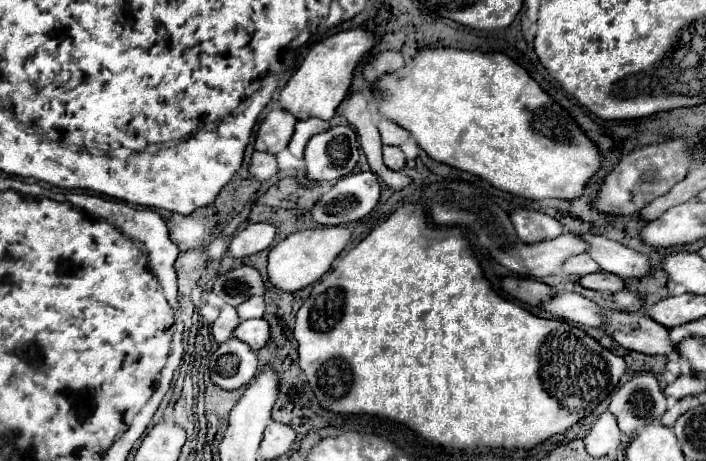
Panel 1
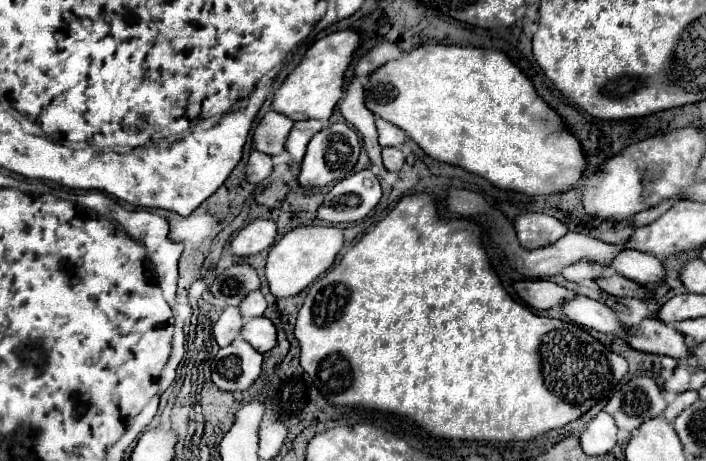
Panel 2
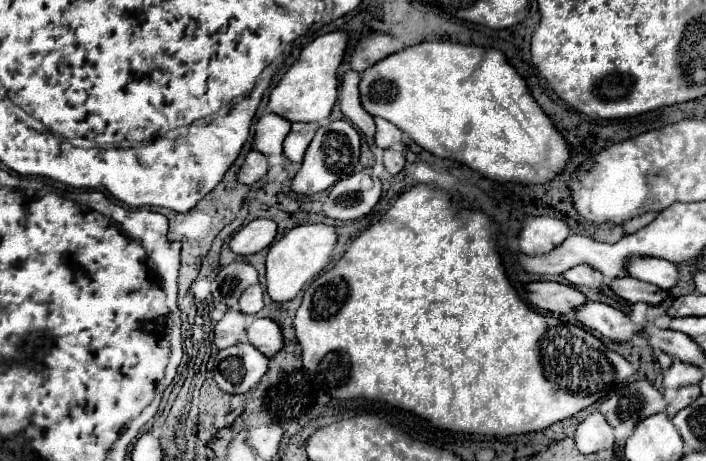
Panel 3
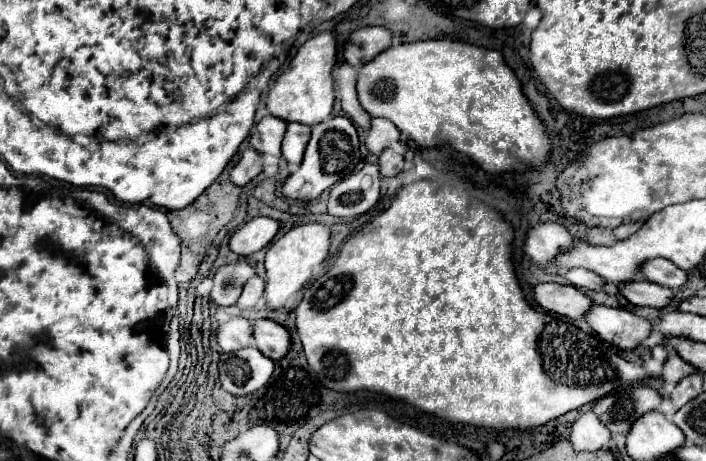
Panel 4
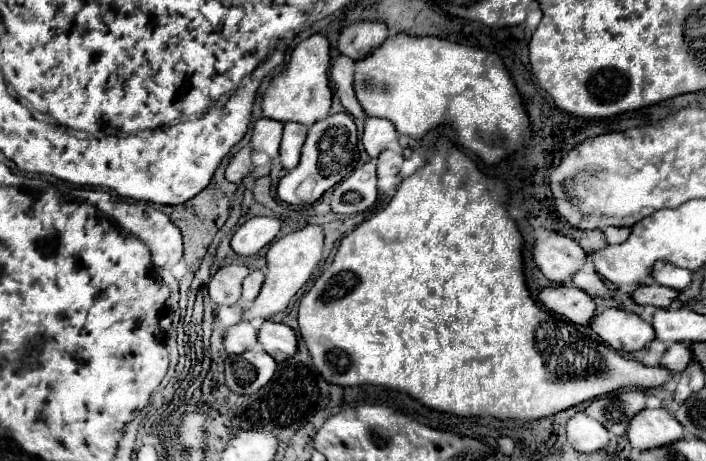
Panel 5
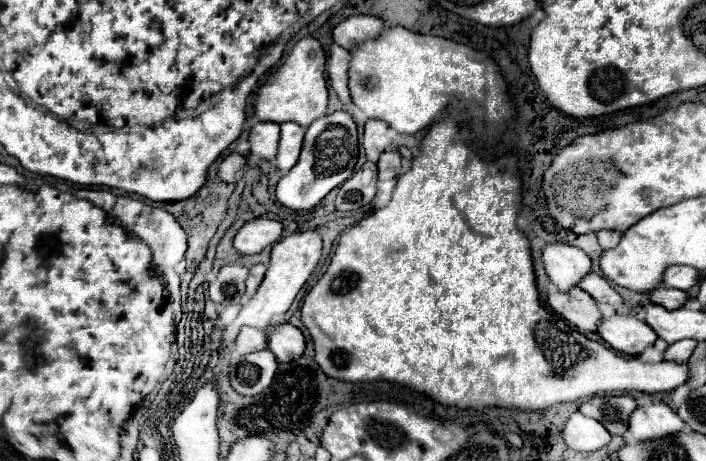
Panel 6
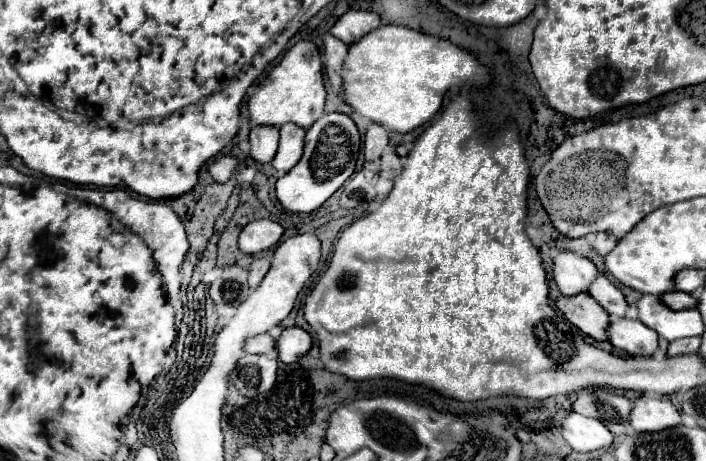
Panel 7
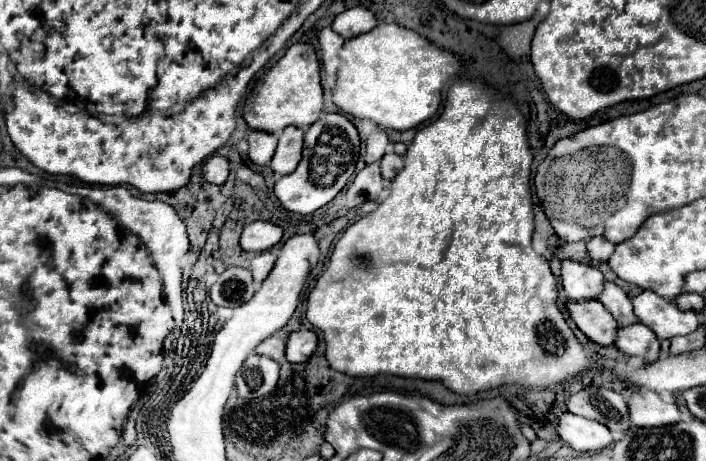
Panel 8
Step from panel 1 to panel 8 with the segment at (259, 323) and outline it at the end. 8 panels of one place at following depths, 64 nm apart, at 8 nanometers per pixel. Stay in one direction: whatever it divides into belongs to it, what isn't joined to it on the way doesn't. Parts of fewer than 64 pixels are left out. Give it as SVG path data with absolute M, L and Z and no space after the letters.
M310 330L292 332L288 338L288 344L286 344L286 358L288 358L288 362L304 364L310 360L316 346L318 346L318 336L314 332L310 332Z

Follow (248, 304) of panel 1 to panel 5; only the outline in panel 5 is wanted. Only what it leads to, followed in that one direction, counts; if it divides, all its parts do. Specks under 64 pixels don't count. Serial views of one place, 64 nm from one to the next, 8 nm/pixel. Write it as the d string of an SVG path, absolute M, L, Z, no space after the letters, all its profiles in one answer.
M252 270L252 272L248 274L248 278L244 280L244 292L242 292L244 304L250 304L250 302L258 296L258 292L260 292L260 288L262 288L262 282L264 282L262 270Z

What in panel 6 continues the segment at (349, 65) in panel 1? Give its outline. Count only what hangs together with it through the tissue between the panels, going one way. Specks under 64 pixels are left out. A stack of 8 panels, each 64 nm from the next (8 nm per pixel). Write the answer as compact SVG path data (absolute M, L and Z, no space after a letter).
M316 38L300 40L292 48L284 64L276 68L274 76L270 76L268 82L258 88L256 102L254 102L254 114L258 116L258 120L276 122L276 124L296 122L308 128L314 120L322 118L326 114L326 104L328 104L324 66L326 66L326 56L322 44Z

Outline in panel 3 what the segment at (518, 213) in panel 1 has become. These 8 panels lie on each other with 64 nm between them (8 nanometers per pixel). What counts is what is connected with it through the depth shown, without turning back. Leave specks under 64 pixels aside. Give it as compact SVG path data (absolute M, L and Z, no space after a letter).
M530 218L520 230L520 250L528 256L548 254L552 248L560 246L570 236L568 226L556 218Z

